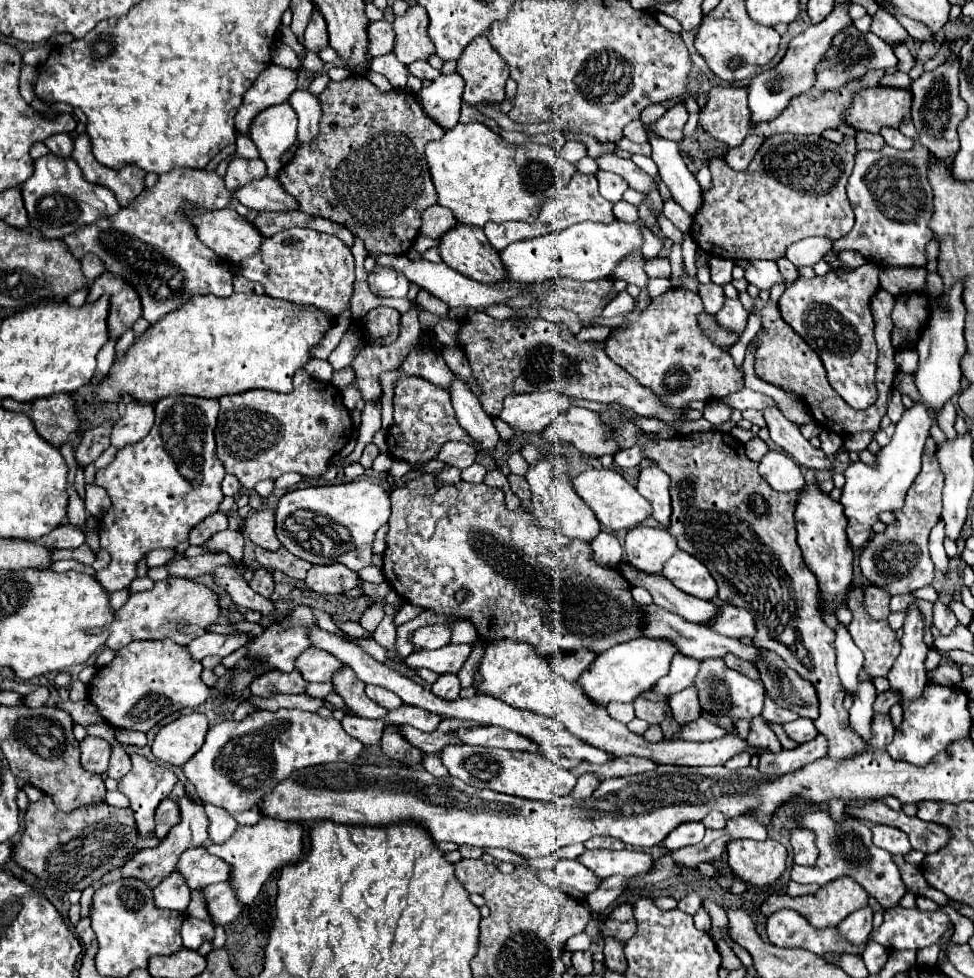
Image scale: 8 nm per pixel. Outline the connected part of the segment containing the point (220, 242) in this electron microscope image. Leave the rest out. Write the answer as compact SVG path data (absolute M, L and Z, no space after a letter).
M229 207L201 215L193 213L191 221L197 227L199 239L221 255L221 259L229 259L231 263L249 259L249 255L255 255L263 243L263 235L257 227Z

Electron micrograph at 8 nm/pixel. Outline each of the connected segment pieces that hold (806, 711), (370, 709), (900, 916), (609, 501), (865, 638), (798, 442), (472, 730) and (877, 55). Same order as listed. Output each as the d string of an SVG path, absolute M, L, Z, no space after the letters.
M761 649L761 659L755 663L755 667L759 669L761 681L777 705L795 711L799 717L807 717L811 721L817 719L819 701L815 687L797 671L787 667L777 653Z
M343 667L339 673L333 675L333 683L337 687L337 693L345 699L345 703L357 713L359 717L367 719L383 719L387 715L387 709L377 705L365 695L365 683L353 675L351 667Z
M893 907L883 915L883 925L873 929L871 939L887 949L923 949L933 945L949 925L947 913Z
M587 469L585 473L581 473L581 475L577 475L573 479L573 487L575 487L577 495L593 509L597 519L611 531L639 527L645 519L651 517L649 501L643 495L639 495L639 491L617 471L611 471L611 469Z
M863 587L849 589L847 607L853 613L851 635L857 647L865 655L863 671L871 679L887 675L889 667L895 663L901 651L901 641L897 639L897 633L889 627L887 621L869 619L869 613L865 611L865 601L863 601Z
M765 409L763 411L771 439L785 449L799 465L811 467L811 469L831 469L831 461L821 449L815 449L799 431L795 423L783 417L779 409Z
M467 727L453 731L457 739L465 745L483 745L483 747L501 747L501 749L515 749L515 751L537 751L537 745L517 735L509 729L501 727Z
M855 25L845 27L845 31L839 31L833 37L833 43L829 47L829 51L825 53L825 59L821 59L821 63L817 65L817 79L813 83L813 89L827 93L827 91L835 91L839 87L843 87L845 83L863 77L867 71L871 69L887 69L887 67L895 67L899 63L899 59L895 57L893 49L877 35L873 33L861 33Z

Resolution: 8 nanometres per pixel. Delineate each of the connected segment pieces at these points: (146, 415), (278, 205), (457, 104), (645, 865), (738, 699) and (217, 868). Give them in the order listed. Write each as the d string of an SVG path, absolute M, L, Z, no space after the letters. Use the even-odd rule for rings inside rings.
M129 399L125 417L121 417L113 427L111 445L121 449L129 443L141 441L153 427L153 421L155 421L153 403L137 403L135 399Z
M273 177L253 181L233 193L245 207L257 211L297 211L297 199L281 191L281 183Z
M459 73L441 75L431 83L431 87L423 87L417 97L425 107L425 113L449 131L459 123L463 87L465 83Z
M613 849L585 851L585 855L581 855L579 861L601 879L611 877L611 875L635 877L639 873L649 871L649 867L653 867L653 857L649 853L629 851L629 849L623 849L623 851L613 851Z
M705 659L701 661L697 679L695 679L695 689L699 693L699 705L701 709L707 709L711 713L719 715L729 715L731 719L747 719L751 721L753 717L761 715L763 709L763 685L729 669L723 659Z
M203 847L185 851L177 863L177 871L187 879L191 889L205 889L207 885L229 881L229 875L233 875L229 863L209 855Z

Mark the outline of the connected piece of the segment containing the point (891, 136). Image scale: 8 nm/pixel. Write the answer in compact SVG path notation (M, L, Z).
M885 127L885 129L881 131L881 135L883 135L885 143L891 145L891 147L895 147L895 149L901 149L901 151L909 151L909 149L913 149L913 139L905 137L905 135L903 135L901 131L897 131L897 129L889 129L889 127Z

